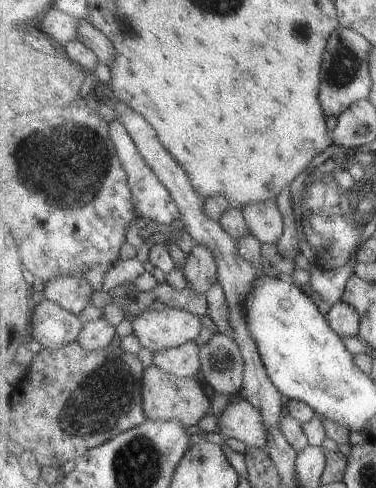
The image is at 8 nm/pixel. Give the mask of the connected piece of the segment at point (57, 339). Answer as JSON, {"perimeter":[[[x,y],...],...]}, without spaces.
{"perimeter":[[[45,299],[36,307],[33,336],[47,348],[59,350],[78,341],[86,322],[61,304]]]}

